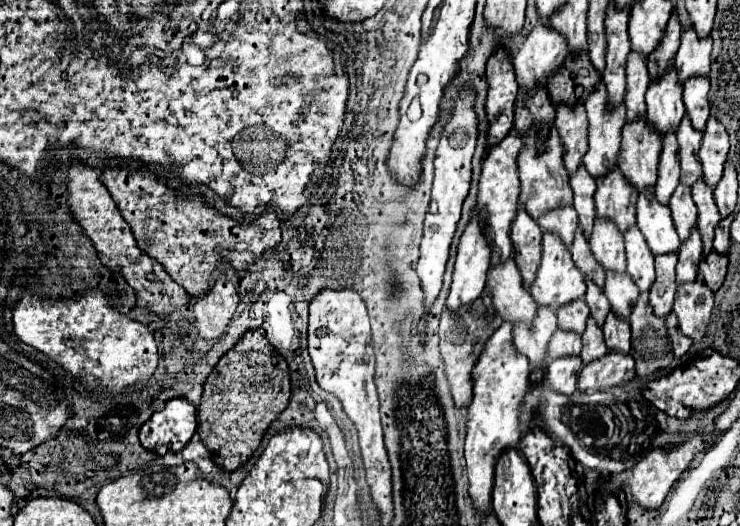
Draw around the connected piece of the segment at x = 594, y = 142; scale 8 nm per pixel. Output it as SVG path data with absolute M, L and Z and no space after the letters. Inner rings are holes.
M599 81L593 95L585 101L589 117L589 151L585 153L583 163L593 177L605 175L617 165L621 129L625 125L625 105L621 103L615 109L609 109L607 105L607 89L605 83Z

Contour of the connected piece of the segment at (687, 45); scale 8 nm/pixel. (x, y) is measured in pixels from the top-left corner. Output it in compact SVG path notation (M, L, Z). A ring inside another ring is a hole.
M691 23L683 27L681 33L681 47L673 59L675 69L679 71L679 81L693 75L709 75L709 55L711 55L711 37L697 37Z

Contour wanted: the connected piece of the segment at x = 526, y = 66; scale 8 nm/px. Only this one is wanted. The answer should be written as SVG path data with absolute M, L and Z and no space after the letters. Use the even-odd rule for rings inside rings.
M539 21L513 59L521 91L535 91L545 85L545 79L561 67L567 55L567 39L551 25Z

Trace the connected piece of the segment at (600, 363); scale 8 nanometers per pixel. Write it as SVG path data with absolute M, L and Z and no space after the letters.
M609 351L605 357L591 361L579 373L581 391L609 389L627 383L635 377L635 361L631 355L621 351Z

